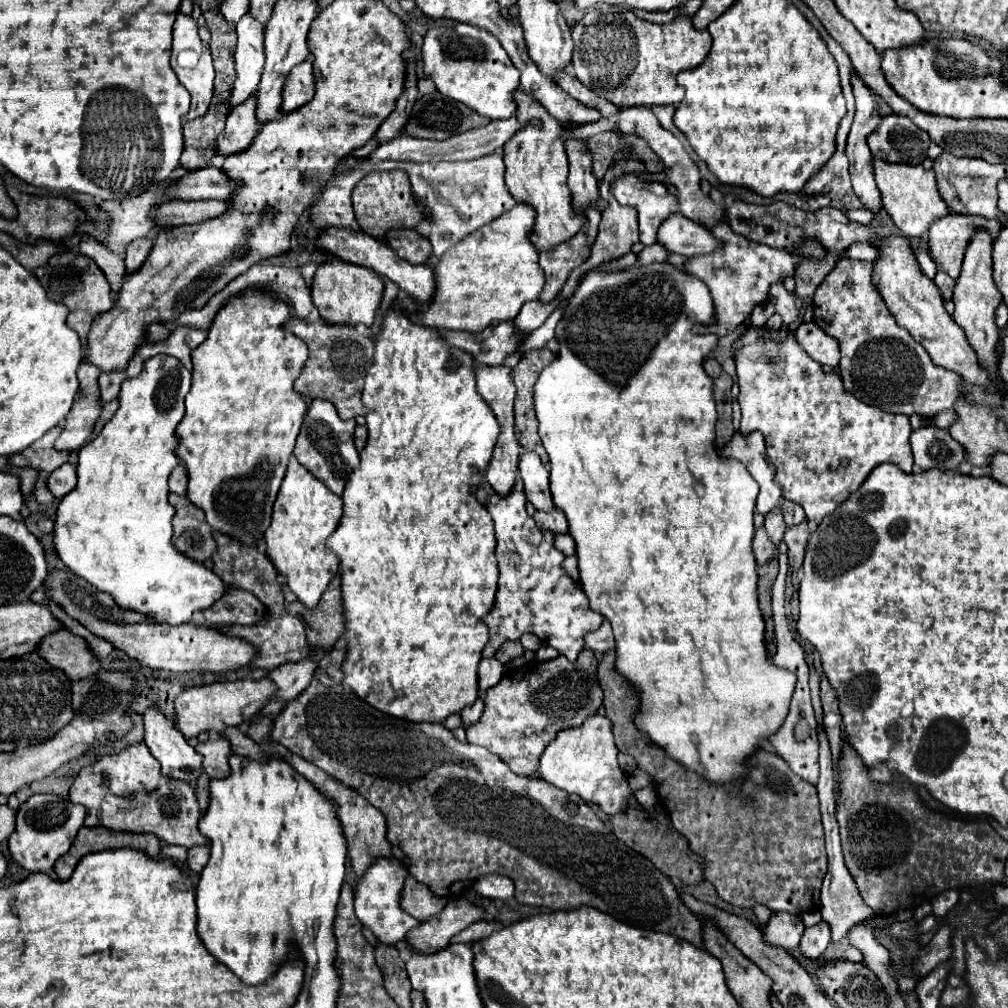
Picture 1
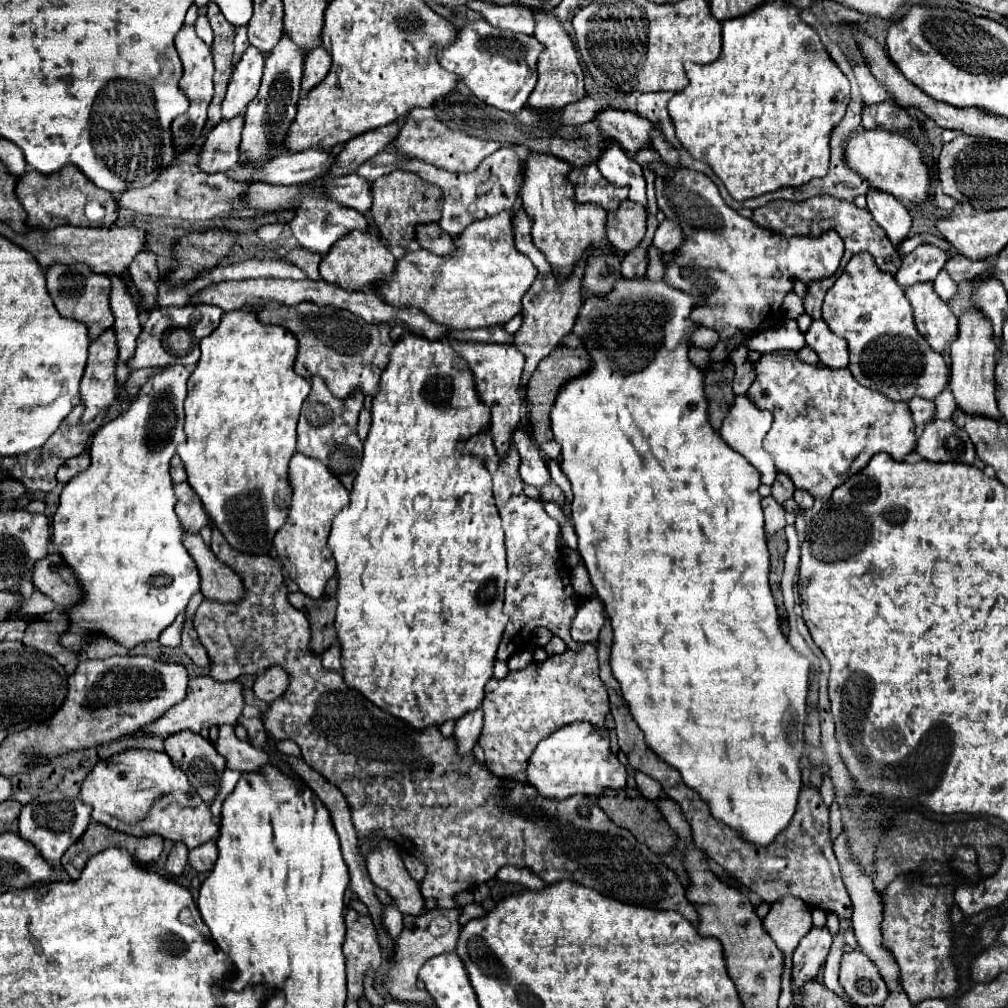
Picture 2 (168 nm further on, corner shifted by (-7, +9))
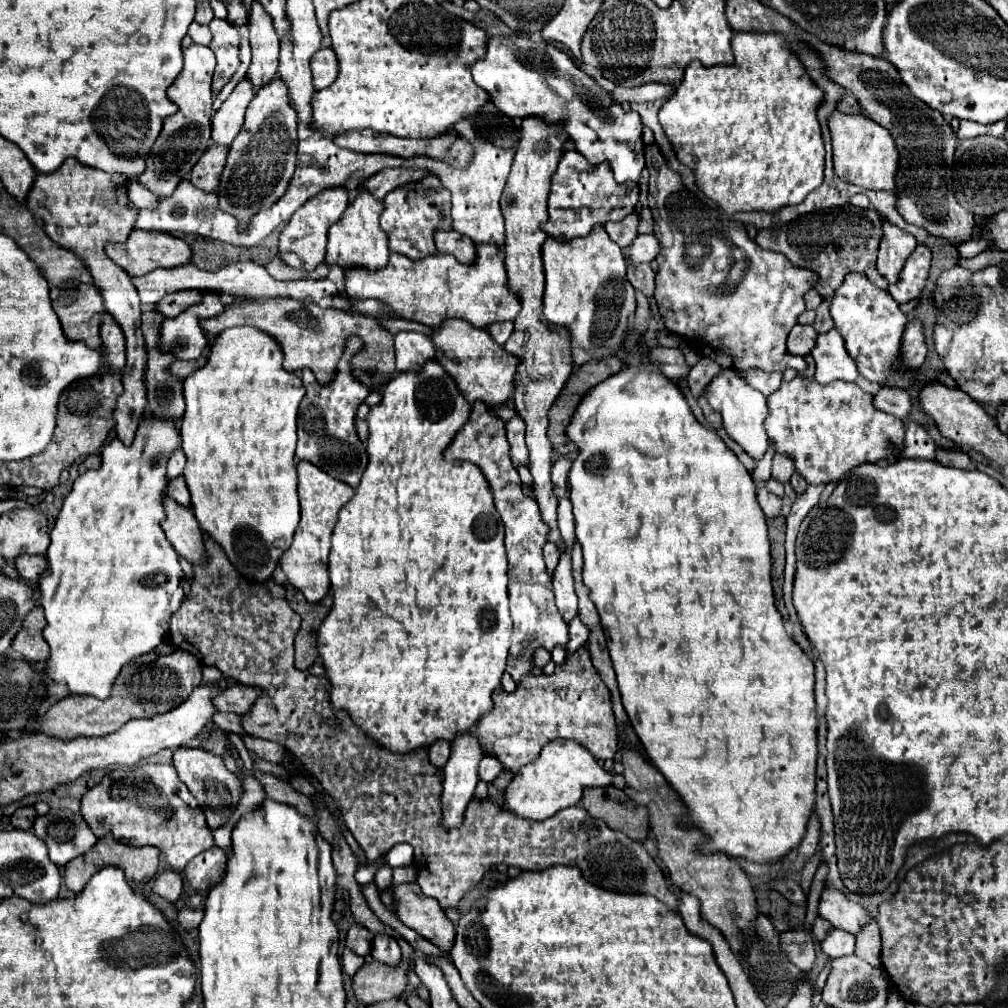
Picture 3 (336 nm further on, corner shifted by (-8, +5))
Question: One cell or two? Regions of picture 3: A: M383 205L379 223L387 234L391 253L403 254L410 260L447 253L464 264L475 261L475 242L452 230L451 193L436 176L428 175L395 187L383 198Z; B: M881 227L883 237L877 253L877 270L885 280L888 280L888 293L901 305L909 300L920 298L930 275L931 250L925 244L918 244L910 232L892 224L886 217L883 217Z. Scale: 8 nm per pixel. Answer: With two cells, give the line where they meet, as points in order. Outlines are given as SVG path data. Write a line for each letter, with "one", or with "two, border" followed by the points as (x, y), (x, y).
A: two, border (451, 229), (436, 229), (433, 232), (433, 242), (437, 252)
B: two, border (918, 244), (907, 256), (896, 281), (889, 284)

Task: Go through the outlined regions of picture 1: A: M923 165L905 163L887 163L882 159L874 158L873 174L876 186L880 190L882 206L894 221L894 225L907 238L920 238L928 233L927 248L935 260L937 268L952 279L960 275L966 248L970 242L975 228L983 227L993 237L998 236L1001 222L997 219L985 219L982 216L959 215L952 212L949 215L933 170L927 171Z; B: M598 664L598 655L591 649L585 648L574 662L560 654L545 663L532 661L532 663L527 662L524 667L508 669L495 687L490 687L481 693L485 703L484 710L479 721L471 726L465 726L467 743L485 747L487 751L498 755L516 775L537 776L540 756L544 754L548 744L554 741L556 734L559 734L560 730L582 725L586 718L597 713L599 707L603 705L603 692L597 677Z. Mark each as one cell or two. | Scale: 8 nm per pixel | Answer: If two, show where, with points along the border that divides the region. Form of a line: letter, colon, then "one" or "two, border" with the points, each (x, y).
A: two, border (948, 213), (946, 216), (938, 218), (928, 228), (928, 232)
B: one

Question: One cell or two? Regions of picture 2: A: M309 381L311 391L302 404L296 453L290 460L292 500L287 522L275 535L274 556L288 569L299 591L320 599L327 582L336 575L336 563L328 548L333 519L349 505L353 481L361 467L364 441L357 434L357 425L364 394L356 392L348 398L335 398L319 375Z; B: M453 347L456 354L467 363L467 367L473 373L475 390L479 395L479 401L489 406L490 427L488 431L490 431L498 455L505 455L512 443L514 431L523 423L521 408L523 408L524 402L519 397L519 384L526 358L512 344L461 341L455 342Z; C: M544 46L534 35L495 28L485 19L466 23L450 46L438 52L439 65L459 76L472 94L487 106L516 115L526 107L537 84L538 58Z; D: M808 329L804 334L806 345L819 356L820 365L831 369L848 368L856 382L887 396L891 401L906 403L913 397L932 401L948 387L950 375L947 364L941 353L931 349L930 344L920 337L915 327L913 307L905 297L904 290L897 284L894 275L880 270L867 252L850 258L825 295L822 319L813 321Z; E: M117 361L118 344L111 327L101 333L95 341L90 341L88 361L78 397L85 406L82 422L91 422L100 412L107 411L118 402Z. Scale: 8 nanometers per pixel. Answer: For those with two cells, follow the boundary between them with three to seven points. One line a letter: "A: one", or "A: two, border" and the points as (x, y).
A: two, border (296, 452), (299, 451), (315, 460), (320, 460), (349, 491)
B: one
C: one
D: two, border (823, 319), (833, 333), (846, 341), (849, 355), (848, 367)
E: one

